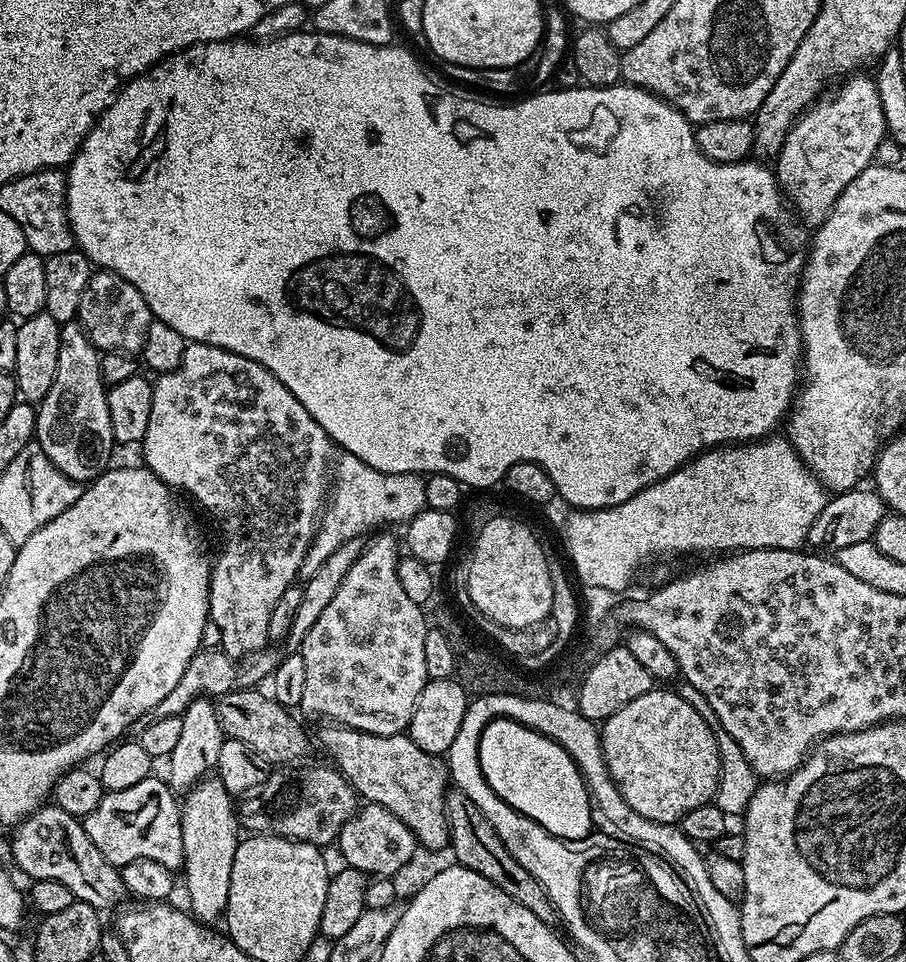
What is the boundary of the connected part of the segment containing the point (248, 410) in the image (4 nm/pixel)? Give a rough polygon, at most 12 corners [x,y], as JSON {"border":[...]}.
{"border":[[189,343],[152,385],[143,463],[220,527],[228,656],[330,495],[332,439],[266,366]]}

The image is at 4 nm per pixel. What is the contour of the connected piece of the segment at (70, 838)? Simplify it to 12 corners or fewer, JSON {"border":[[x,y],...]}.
{"border":[[41,806],[15,825],[29,881],[62,882],[98,910],[128,896],[83,823]]}

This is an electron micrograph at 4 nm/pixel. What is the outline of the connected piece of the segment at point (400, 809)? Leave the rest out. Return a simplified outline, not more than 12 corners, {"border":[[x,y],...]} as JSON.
{"border":[[328,722],[320,744],[357,794],[449,847],[441,757],[407,734]]}

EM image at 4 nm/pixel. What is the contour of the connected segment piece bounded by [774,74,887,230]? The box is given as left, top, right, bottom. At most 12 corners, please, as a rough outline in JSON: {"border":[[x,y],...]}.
{"border":[[849,75],[809,104],[774,157],[809,229],[875,161],[875,79]]}

